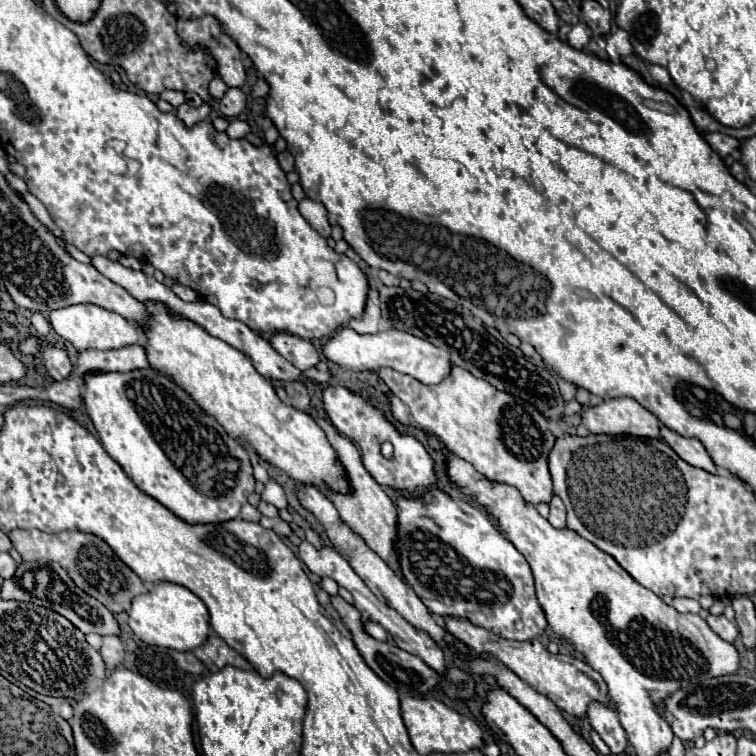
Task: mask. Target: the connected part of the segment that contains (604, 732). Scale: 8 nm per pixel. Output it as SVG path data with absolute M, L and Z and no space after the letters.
M592 703L588 707L588 719L592 729L604 739L604 743L610 747L610 751L614 755L620 755L626 751L628 747L628 739L626 739L626 731L622 729L616 711L608 709L602 703Z

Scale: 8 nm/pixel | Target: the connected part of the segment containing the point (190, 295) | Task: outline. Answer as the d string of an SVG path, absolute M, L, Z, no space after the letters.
M174 283L174 285L172 285L172 291L174 291L182 301L198 301L198 295L196 295L190 287L186 287L186 285Z

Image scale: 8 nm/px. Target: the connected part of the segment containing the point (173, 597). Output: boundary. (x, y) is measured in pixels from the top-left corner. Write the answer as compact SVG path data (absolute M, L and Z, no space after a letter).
M156 583L146 595L134 597L128 625L134 635L148 645L174 651L194 651L208 639L210 613L204 601L186 587L176 583Z

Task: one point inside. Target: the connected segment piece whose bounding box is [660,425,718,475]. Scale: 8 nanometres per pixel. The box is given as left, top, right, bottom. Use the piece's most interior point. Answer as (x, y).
(692, 451)

